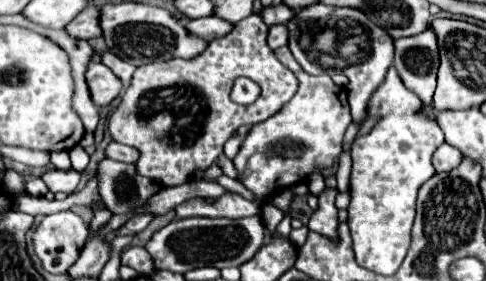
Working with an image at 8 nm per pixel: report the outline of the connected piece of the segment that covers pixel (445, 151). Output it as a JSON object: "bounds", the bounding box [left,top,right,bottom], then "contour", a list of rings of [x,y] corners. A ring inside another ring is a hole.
{"bounds":[433,142,463,172],"contour":[[[443,142],[433,154],[433,166],[437,172],[451,172],[461,164],[461,160],[463,160],[463,154],[447,142]]]}

